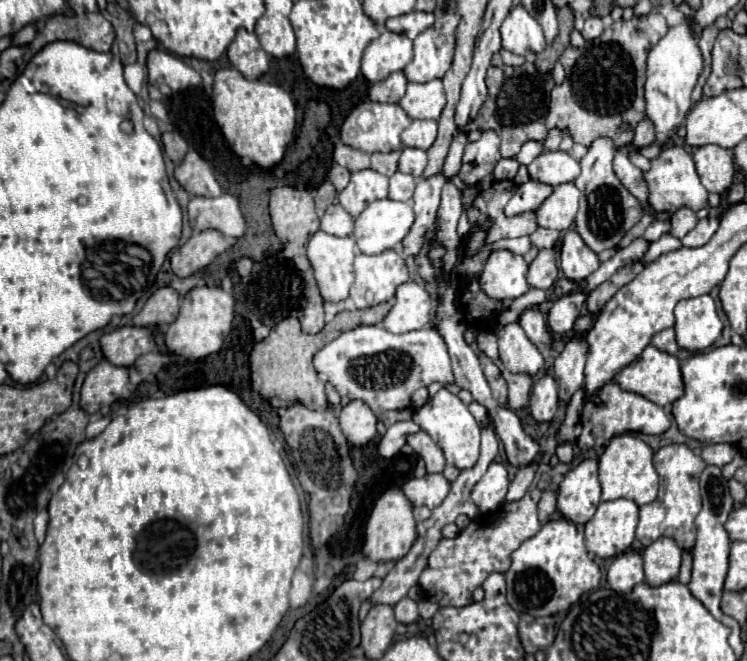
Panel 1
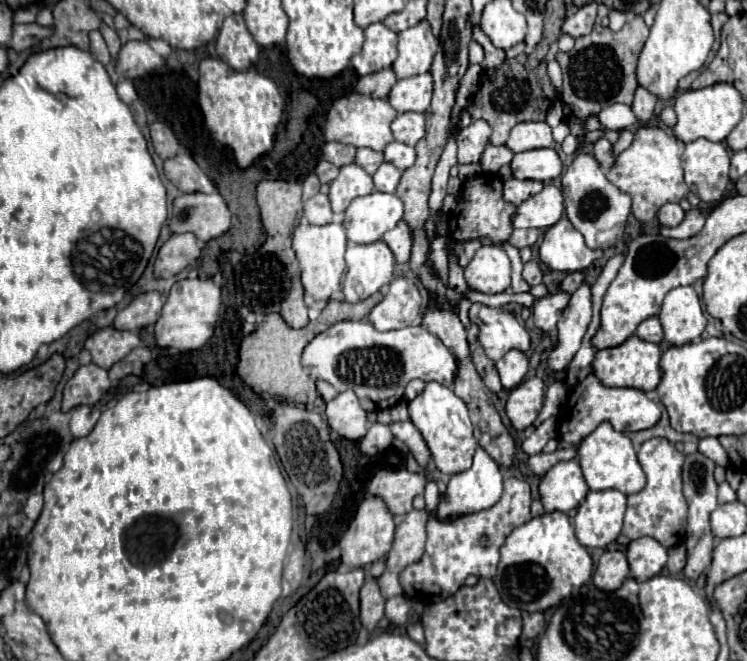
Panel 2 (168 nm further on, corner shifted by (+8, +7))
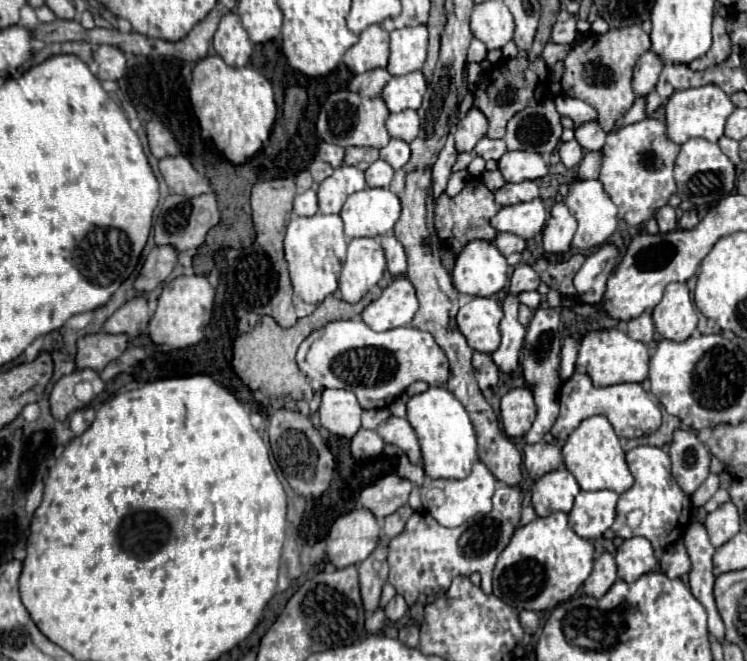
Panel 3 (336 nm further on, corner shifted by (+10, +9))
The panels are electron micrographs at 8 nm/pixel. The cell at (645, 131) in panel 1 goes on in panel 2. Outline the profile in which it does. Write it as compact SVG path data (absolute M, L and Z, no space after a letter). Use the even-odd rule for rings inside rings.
M638 87L636 89L636 95L634 95L634 103L632 103L632 111L636 113L638 121L642 125L646 125L652 115L654 115L654 107L656 107L656 97L652 93L648 93L646 89Z

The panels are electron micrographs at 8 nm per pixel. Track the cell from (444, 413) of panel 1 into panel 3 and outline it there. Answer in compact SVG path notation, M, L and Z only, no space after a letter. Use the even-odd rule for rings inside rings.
M430 387L428 391L410 397L408 421L418 435L422 447L422 465L430 479L464 479L470 475L476 455L476 433L462 403L444 387Z

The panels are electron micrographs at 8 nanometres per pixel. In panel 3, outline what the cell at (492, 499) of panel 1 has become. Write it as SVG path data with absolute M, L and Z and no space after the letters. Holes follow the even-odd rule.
M480 461L474 463L472 473L466 479L430 479L420 487L420 497L422 505L430 515L444 527L458 527L466 519L478 515L478 513L488 513L492 509L492 495L494 495L496 479L488 471L488 467Z

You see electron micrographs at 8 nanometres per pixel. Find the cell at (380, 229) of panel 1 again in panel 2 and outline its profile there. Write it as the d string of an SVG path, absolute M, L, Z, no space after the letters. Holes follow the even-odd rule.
M368 193L356 197L346 209L346 235L352 243L368 245L380 241L404 215L402 201L392 193Z

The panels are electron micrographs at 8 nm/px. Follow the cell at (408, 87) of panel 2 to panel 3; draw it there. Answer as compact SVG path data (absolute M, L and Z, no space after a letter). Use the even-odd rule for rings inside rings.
M422 71L410 75L392 77L390 83L382 89L382 99L390 113L400 113L404 109L418 109L426 93L426 81Z

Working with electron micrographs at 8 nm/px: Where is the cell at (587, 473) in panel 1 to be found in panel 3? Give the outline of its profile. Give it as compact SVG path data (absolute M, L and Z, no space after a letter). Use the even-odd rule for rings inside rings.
M558 469L540 477L532 487L532 507L538 517L546 517L554 511L568 513L580 487L568 469Z

